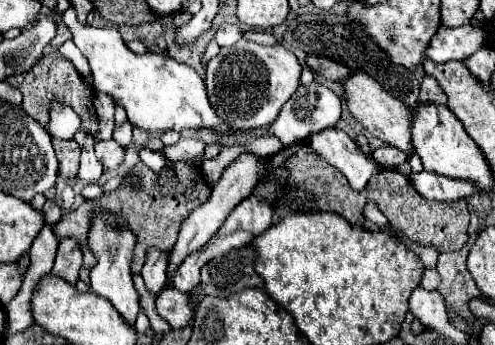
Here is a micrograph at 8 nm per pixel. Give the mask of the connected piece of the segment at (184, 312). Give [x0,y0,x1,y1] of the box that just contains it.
[156,288,194,328]

